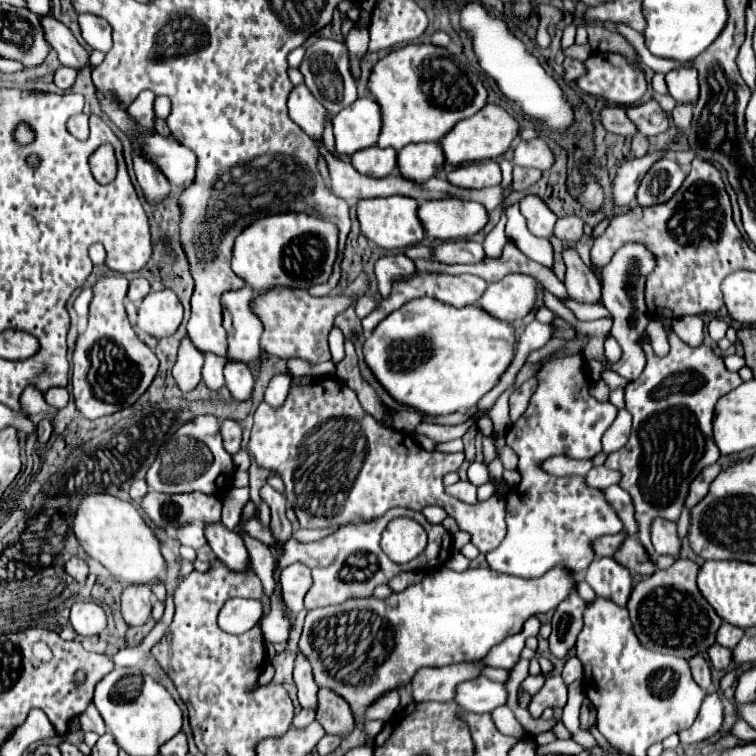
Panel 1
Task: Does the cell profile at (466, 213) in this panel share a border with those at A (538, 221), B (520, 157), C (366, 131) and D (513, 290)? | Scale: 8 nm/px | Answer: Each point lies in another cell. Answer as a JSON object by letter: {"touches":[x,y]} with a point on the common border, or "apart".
{"A":"apart","B":"apart","C":"apart","D":"apart"}

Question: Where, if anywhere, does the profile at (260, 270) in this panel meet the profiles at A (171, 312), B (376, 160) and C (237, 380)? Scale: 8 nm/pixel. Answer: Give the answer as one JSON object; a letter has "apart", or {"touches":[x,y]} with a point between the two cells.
{"A":"apart","B":"apart","C":"apart"}

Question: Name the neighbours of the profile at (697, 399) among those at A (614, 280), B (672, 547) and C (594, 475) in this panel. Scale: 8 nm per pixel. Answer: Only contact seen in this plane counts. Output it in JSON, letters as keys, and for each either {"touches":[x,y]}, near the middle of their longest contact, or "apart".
{"A":{"touches":[645,364]},"B":{"touches":[649,531]},"C":{"touches":[614,470]}}

